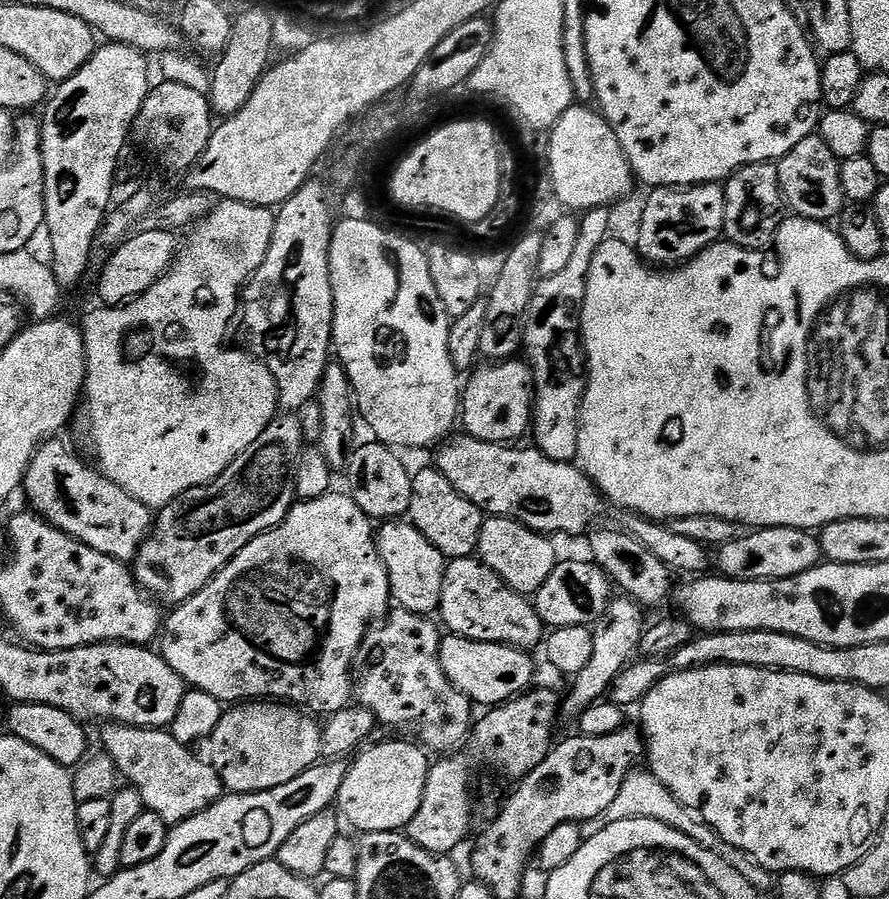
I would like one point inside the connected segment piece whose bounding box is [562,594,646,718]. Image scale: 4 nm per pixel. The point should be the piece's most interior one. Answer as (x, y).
(617, 632)

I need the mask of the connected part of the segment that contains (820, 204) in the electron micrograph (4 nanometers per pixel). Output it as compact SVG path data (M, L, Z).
M818 134L802 138L790 154L786 154L776 164L778 182L784 195L784 202L795 215L807 220L832 222L839 217L844 209L845 198L842 190L842 174L840 173L840 159L826 146L826 142Z

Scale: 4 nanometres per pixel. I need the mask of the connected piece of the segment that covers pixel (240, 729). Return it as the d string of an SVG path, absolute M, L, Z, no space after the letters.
M241 702L229 707L210 737L210 763L229 793L265 792L298 778L321 759L320 730L307 711L287 702Z

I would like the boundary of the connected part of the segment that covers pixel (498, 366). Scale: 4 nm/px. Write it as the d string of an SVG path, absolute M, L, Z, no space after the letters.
M520 358L488 362L483 366L477 367L467 377L469 380L466 380L466 387L462 392L463 431L476 440L491 444L508 444L519 441L516 440L519 436L527 437L534 415L531 368Z

